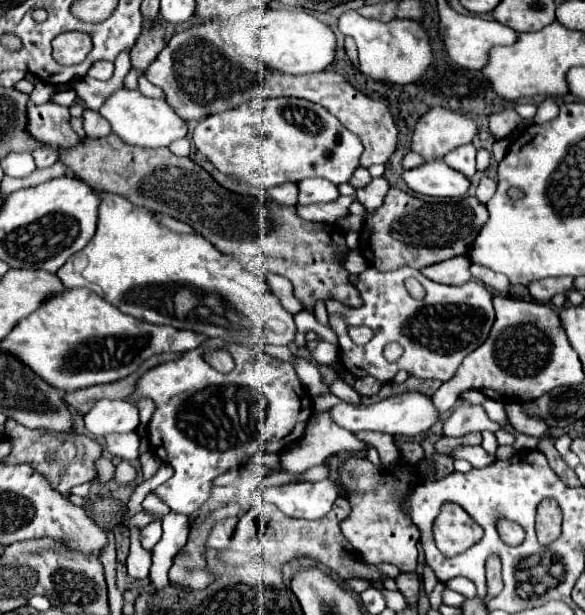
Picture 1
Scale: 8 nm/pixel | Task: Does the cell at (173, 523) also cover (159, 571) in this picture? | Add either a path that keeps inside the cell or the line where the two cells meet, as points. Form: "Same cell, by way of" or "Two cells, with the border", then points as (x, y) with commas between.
Same cell, by way of (168, 547)

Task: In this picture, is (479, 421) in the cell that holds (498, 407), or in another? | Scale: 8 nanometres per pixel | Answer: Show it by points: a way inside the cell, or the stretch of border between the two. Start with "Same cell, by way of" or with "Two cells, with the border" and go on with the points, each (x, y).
Two cells, with the border (482, 405), (484, 407), (484, 410), (486, 411), (486, 414), (494, 422), (497, 422), (498, 424), (501, 424), (504, 427)

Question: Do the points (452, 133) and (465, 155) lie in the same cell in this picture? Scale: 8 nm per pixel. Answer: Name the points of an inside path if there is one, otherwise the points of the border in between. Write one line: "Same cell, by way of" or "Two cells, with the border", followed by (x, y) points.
Two cells, with the border (443, 160), (446, 154), (452, 153), (452, 150), (455, 150), (456, 148), (463, 146), (464, 144), (472, 143)

